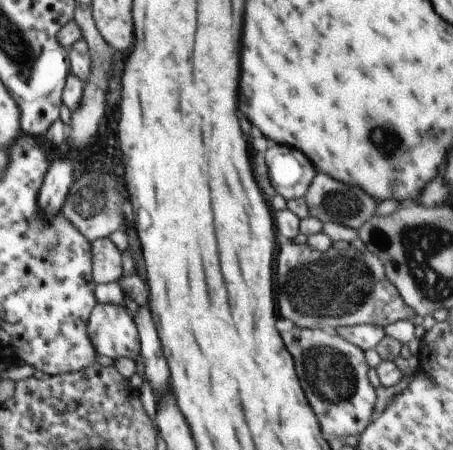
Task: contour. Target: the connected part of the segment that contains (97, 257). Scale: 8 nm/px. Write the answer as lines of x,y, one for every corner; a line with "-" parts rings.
109,238
93,241
91,255
95,284
119,282
122,277
122,252

